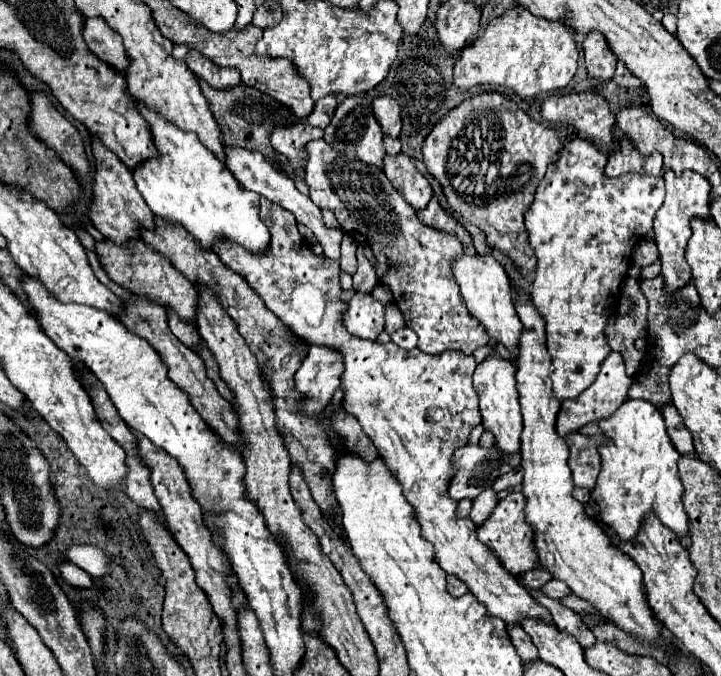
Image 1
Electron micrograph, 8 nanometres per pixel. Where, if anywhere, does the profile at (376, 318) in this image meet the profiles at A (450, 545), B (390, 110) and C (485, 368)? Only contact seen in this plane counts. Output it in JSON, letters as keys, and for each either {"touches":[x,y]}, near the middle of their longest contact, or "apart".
{"A":{"touches":[351,333]},"B":"apart","C":"apart"}

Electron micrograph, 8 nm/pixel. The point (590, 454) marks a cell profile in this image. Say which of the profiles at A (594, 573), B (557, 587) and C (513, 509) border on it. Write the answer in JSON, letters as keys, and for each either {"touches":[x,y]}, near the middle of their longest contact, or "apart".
{"A":{"touches":[567,461]},"B":"apart","C":"apart"}

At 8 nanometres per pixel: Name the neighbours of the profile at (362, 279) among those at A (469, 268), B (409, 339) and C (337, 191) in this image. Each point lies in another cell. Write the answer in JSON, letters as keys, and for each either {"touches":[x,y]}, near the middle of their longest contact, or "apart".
{"A":"apart","B":"apart","C":{"touches":[376,274]}}

